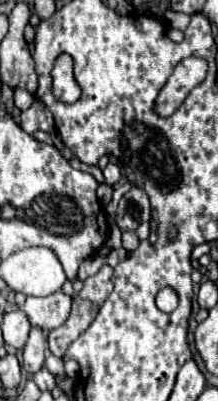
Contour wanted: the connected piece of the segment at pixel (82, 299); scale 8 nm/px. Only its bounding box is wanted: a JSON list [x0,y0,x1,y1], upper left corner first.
[49,266,113,358]

